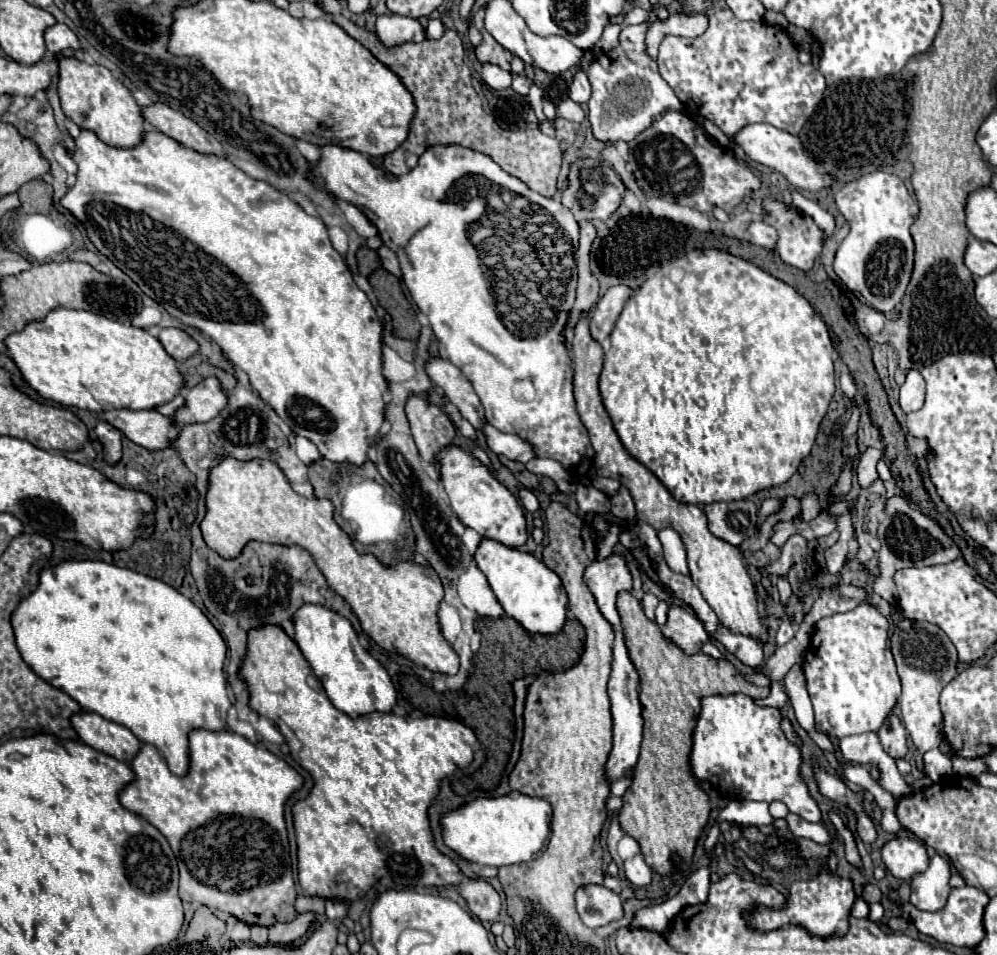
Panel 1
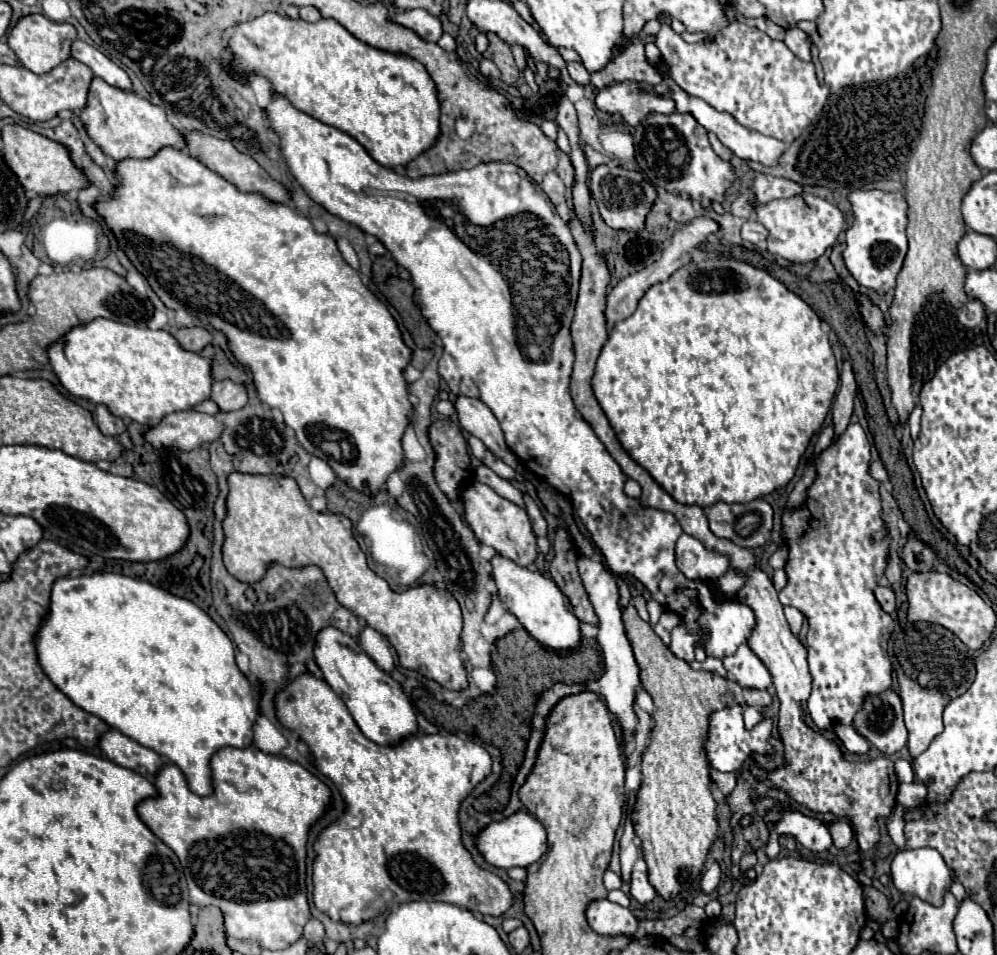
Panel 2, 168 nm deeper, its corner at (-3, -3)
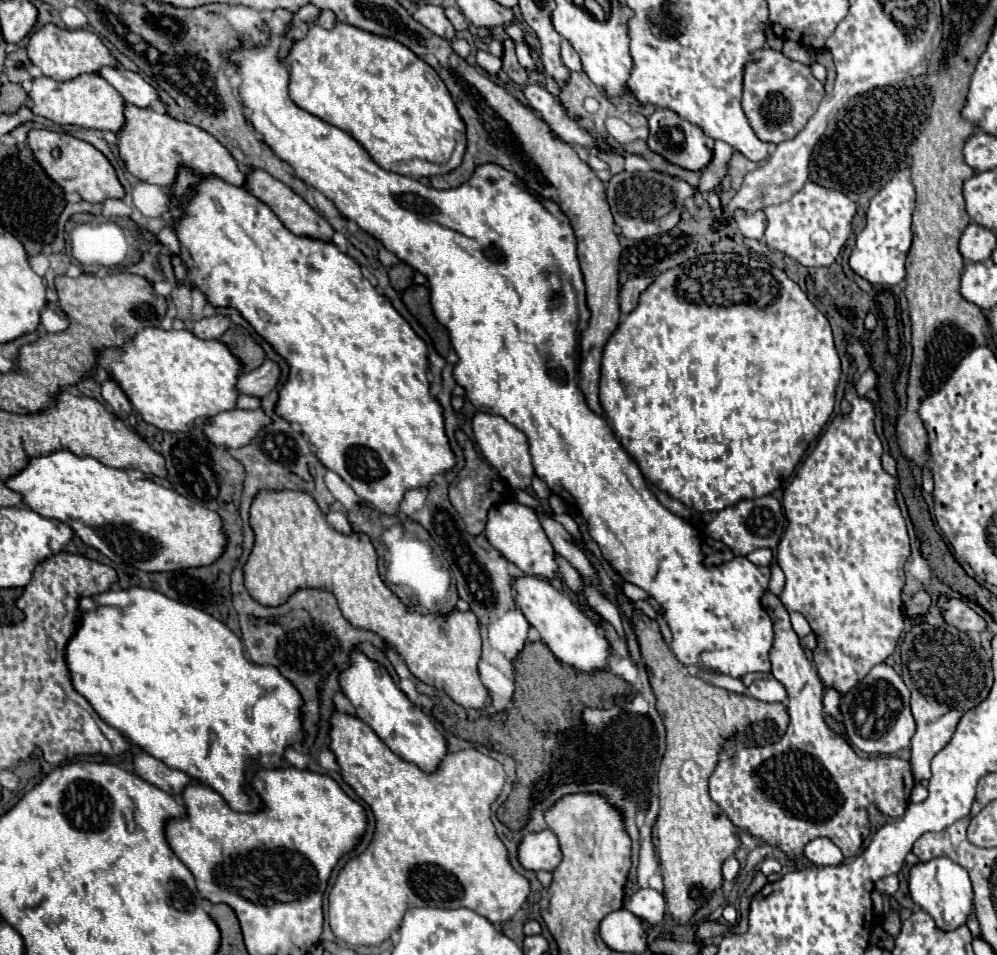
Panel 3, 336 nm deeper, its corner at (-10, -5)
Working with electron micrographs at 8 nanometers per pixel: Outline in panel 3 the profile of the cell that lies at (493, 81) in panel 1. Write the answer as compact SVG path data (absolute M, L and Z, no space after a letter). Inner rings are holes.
M483 50L477 52L477 64L479 64L485 72L489 72L491 76L495 76L495 74L501 70L501 60L499 60L497 56L489 54L489 52L483 52Z

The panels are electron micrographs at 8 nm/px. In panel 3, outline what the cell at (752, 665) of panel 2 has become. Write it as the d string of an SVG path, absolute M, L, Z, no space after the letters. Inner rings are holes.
M761 678L761 680L753 680L753 684L749 686L749 694L757 700L765 700L765 702L785 702L787 692L783 688L783 684L775 678Z

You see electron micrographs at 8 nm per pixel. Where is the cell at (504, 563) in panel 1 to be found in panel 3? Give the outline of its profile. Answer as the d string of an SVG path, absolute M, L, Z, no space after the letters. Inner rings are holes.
M519 576L513 580L515 588L515 604L523 612L523 616L529 620L533 628L541 634L541 640L551 648L551 652L561 660L563 664L569 664L581 672L595 672L607 668L607 638L603 638L597 632L597 626L575 606L563 592L555 590L549 580L539 576Z

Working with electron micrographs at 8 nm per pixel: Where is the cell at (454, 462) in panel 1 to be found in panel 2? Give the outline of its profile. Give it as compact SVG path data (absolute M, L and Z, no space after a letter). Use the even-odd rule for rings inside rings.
M472 482L468 488L464 488L462 500L464 500L464 510L466 510L466 522L470 524L470 528L474 530L476 538L482 544L492 546L500 556L510 558L518 566L530 566L536 560L538 556L536 536L532 532L532 524L524 508L498 496L490 486L480 484L480 482Z

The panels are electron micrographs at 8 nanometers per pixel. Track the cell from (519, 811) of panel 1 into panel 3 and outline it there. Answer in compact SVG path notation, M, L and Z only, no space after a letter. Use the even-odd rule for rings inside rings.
M551 830L525 834L519 848L517 858L527 870L547 870L551 872L561 862L561 850L557 836Z

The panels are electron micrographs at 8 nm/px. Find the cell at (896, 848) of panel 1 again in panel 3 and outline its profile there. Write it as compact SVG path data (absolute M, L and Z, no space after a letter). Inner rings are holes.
M947 856L931 858L927 862L917 862L909 870L909 894L915 904L919 904L943 930L953 930L967 922L967 914L973 910L973 890L965 868L955 864Z

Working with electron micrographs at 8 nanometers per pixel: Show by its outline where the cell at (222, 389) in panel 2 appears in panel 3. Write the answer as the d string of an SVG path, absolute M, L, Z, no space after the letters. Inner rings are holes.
M265 360L257 370L249 374L241 374L237 380L237 392L253 398L267 396L279 380L279 366L271 360Z

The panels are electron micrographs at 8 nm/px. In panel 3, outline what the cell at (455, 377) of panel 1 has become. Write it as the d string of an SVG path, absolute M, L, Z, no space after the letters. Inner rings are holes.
M477 412L473 416L473 434L475 434L475 440L477 440L483 456L497 468L497 472L505 478L505 482L511 488L519 488L519 490L529 488L535 472L533 472L533 464L531 464L531 456L529 456L529 444L527 444L527 438L523 432L519 432L513 424L503 420L503 416Z

